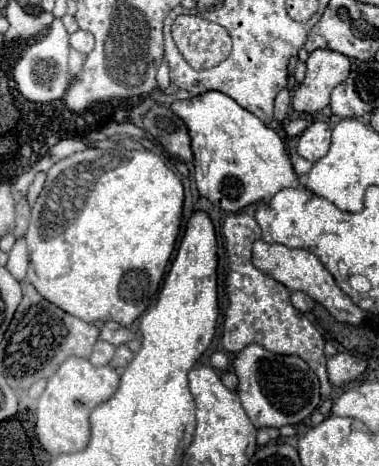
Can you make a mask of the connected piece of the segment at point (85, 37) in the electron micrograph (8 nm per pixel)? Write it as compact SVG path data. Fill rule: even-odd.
M77 30L75 34L71 34L71 46L75 48L75 50L79 50L81 54L89 54L91 50L93 50L93 38L91 38L91 34L89 32L85 32L85 30Z

